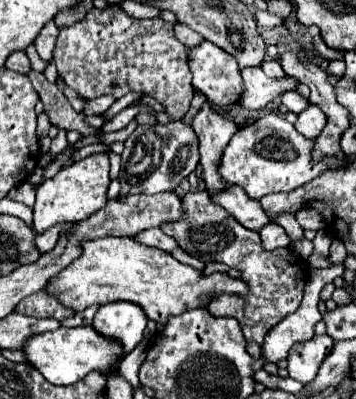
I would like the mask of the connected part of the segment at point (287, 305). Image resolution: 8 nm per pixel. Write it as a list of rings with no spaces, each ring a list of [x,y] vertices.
[[[194,173],[188,175],[188,181],[190,181],[190,191],[184,195],[186,217],[182,221],[164,223],[160,229],[166,235],[178,239],[180,247],[190,255],[196,255],[206,263],[220,261],[226,263],[228,267],[242,271],[242,279],[248,283],[250,293],[246,297],[218,295],[208,305],[208,311],[218,317],[238,319],[246,341],[254,341],[262,345],[266,333],[274,325],[278,325],[286,315],[294,313],[302,303],[308,269],[302,269],[298,267],[298,263],[294,263],[294,255],[290,253],[290,249],[276,249],[274,253],[264,251],[260,243],[260,233],[242,227],[220,205],[214,205],[206,195],[206,191],[198,189],[198,177]]]

